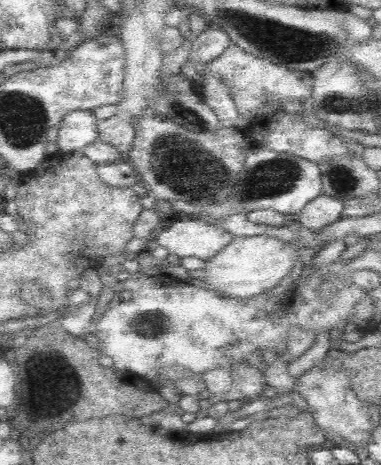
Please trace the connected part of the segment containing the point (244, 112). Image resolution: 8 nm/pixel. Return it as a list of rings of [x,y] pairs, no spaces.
[[[235,42],[227,45],[227,49],[213,60],[209,65],[202,68],[196,68],[198,74],[215,73],[227,84],[232,93],[239,119],[237,119],[237,127],[240,130],[254,124],[257,117],[264,113],[261,107],[265,101],[277,101],[278,99],[307,99],[312,95],[313,76],[312,72],[305,70],[292,70],[287,66],[275,65],[271,61],[251,55],[249,52],[243,51]]]

